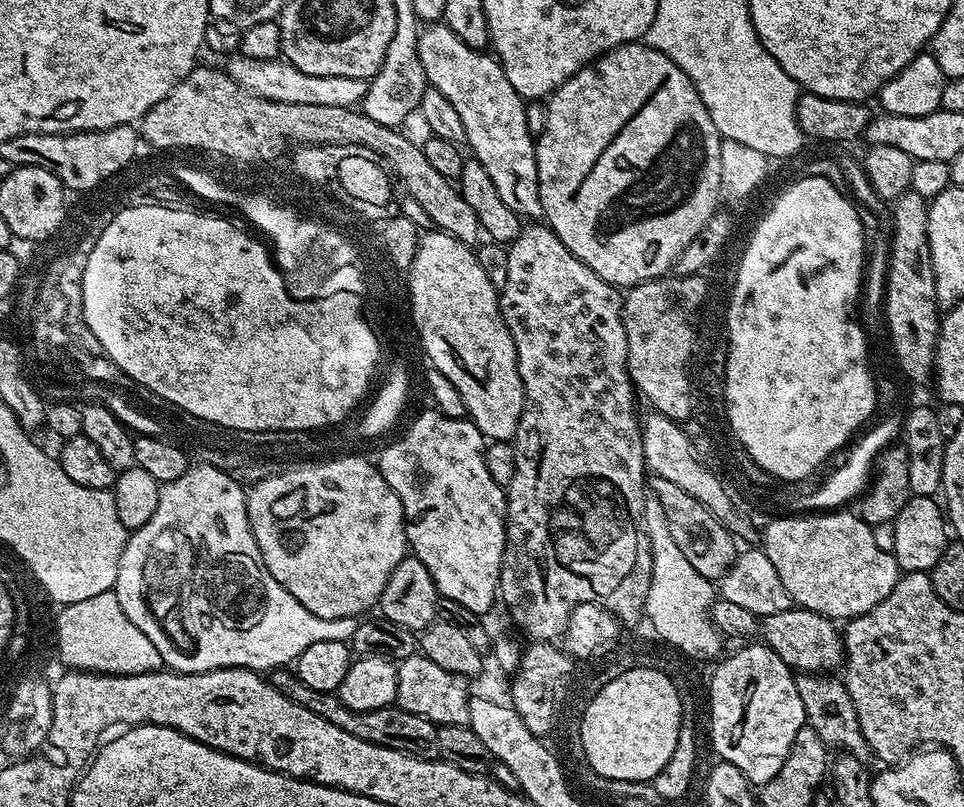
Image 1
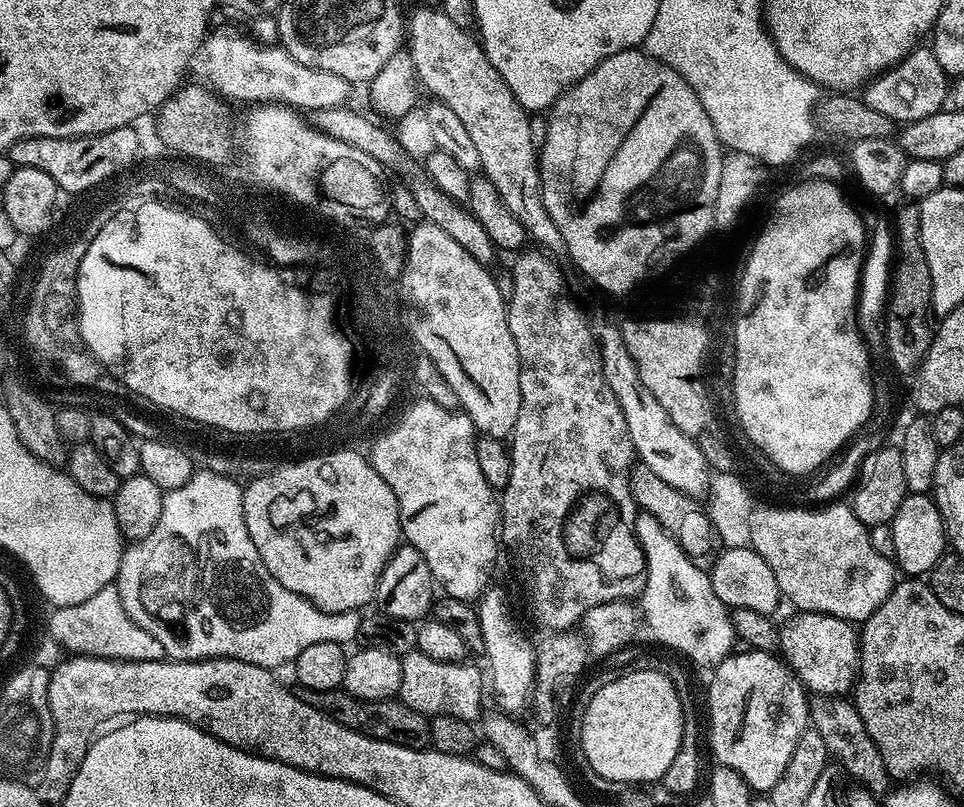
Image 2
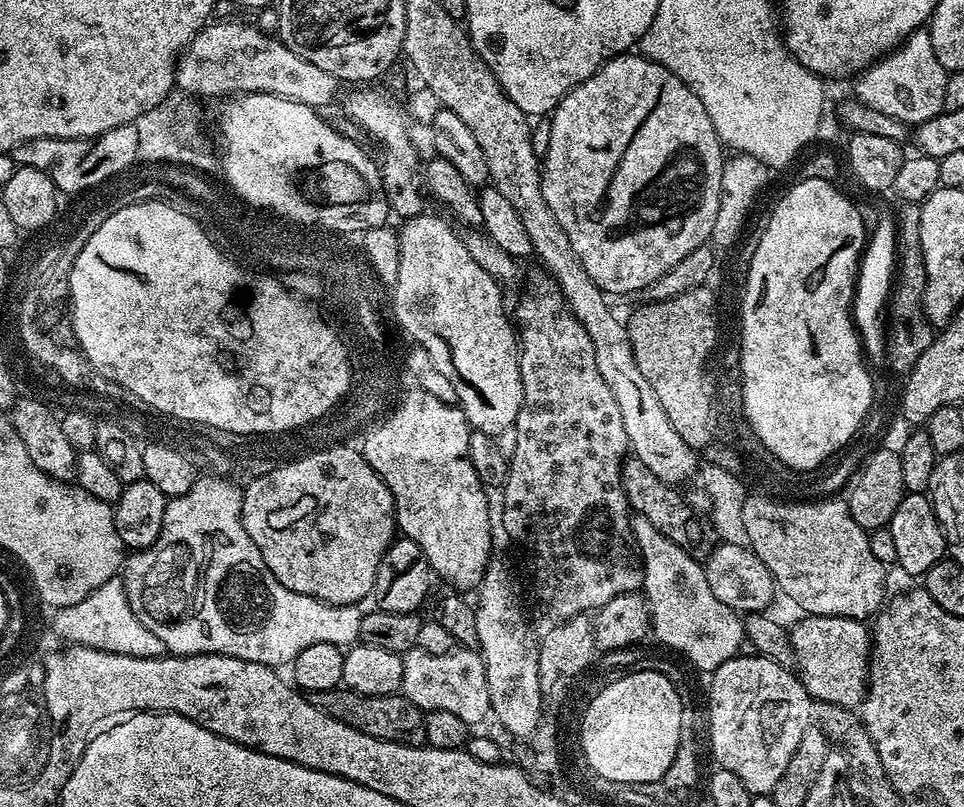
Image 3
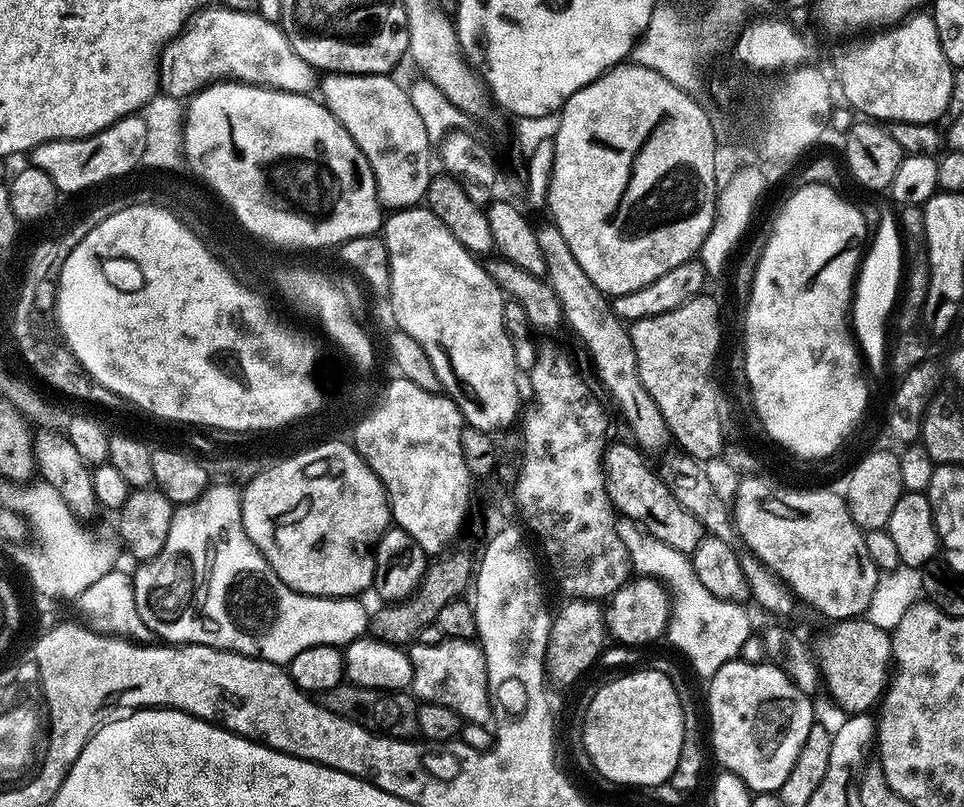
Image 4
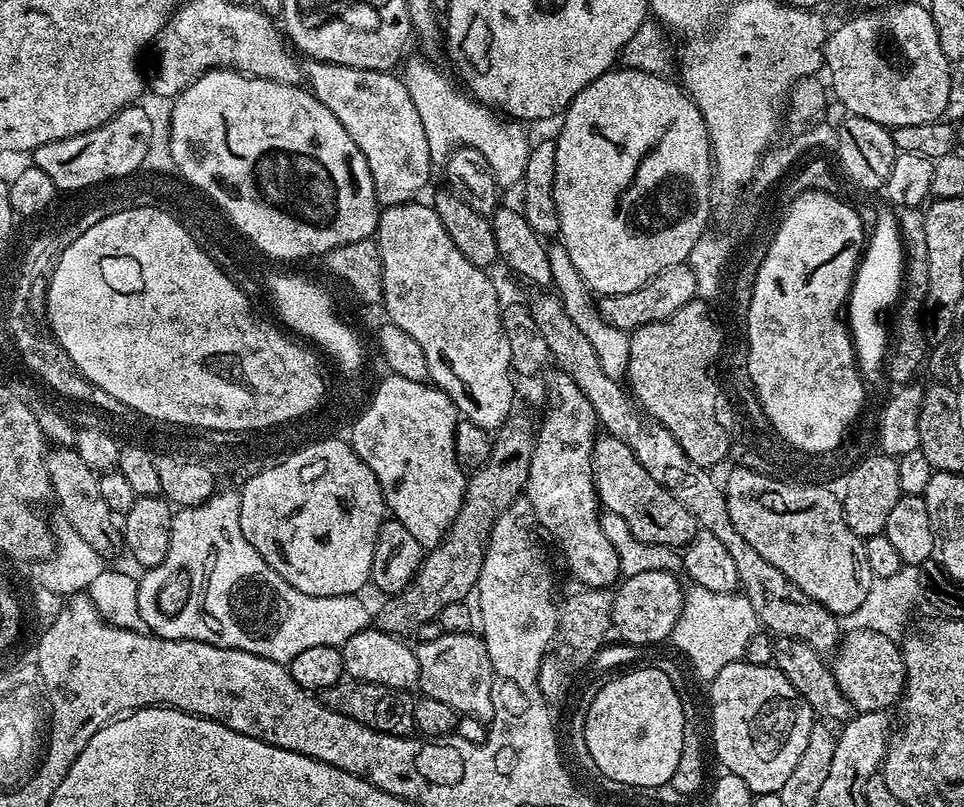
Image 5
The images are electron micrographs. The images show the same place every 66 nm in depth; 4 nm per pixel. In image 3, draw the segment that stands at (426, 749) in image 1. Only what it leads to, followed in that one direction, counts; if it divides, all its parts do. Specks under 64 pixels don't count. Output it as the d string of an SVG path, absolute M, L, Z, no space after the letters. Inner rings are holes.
M341 686L321 692L309 692L307 698L310 706L318 706L318 710L322 710L322 714L326 714L346 726L354 726L354 730L362 730L366 734L370 734L370 738L378 738L411 748L422 748L426 745L425 712L418 706L414 706L414 702L410 702L402 694L363 696Z

